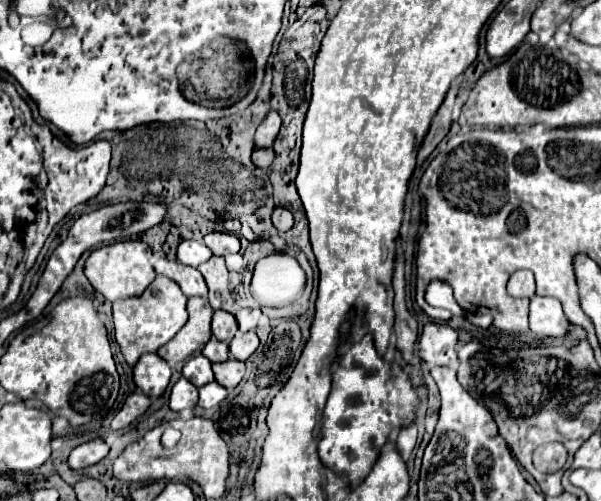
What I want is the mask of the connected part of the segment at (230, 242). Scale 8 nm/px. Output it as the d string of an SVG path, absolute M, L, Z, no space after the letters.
M223 231L205 235L205 245L211 249L213 255L223 257L229 253L237 253L241 248L239 239L233 233L223 233Z

